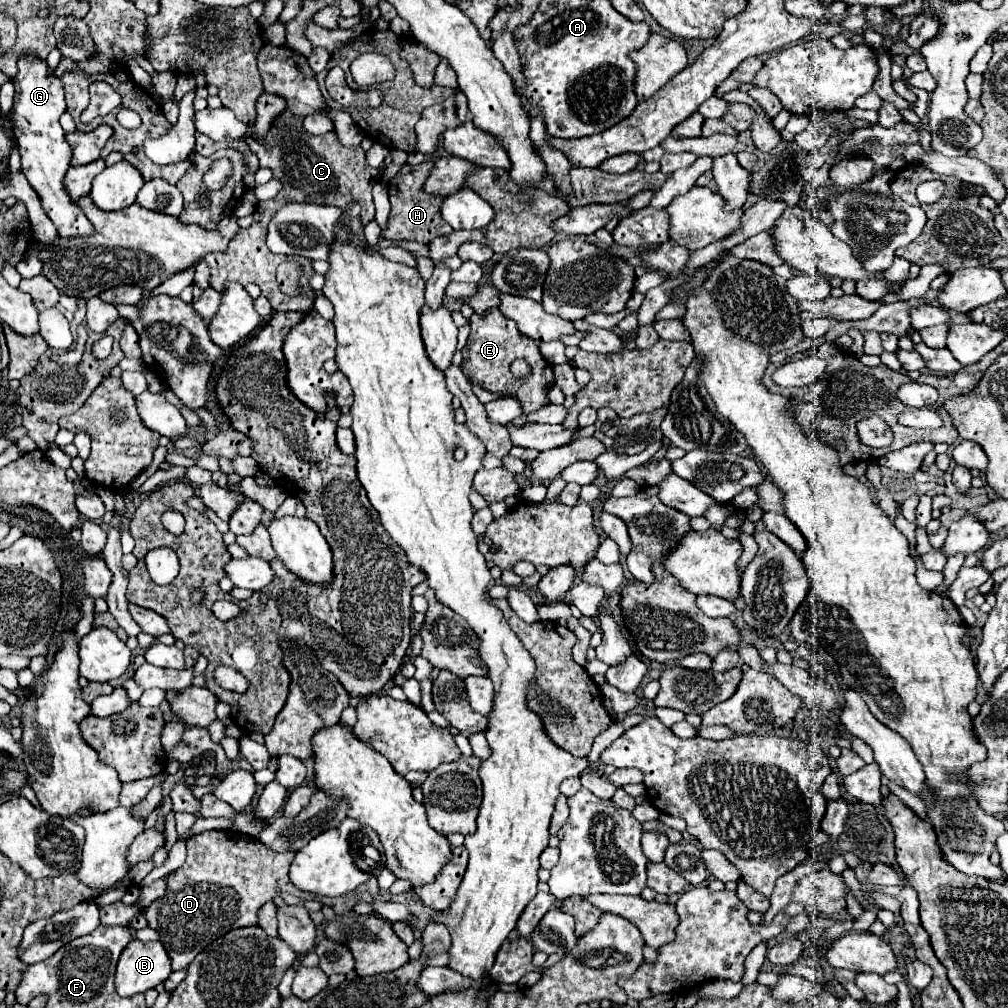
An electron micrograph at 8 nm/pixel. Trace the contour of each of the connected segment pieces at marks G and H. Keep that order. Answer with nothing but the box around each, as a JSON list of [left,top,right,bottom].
[[10,53,94,237],[380,161,452,243]]

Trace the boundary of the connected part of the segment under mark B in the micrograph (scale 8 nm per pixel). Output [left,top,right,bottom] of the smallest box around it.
[116,939,172,997]

